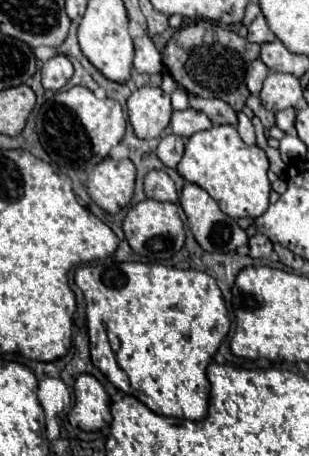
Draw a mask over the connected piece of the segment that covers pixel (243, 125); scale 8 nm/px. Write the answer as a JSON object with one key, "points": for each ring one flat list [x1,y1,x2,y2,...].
{"points":[[238,112,236,116,238,116,238,124,236,124,238,134,242,136,242,140,244,140,246,144,254,144,254,142,256,142,256,136,254,136,254,126,252,126,252,122,248,120,248,116,246,116,244,112]]}

